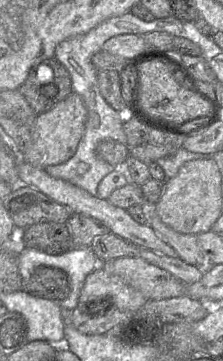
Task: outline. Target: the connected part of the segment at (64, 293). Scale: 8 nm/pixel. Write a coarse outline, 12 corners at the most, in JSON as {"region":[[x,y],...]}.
{"region":[[37,267],[23,290],[62,302],[70,294],[67,273]]}

